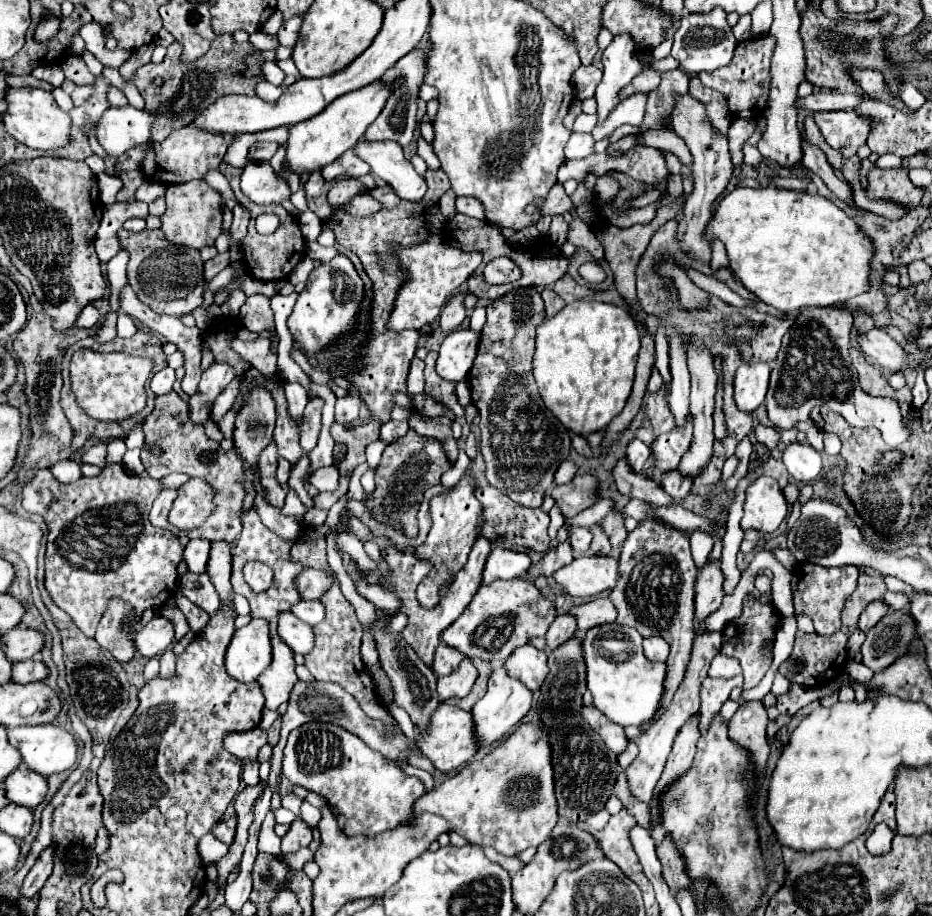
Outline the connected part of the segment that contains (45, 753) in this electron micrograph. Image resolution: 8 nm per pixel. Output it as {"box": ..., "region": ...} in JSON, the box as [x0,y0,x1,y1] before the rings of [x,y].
{"box":[8,724,78,776],"region":[[[40,724],[40,726],[20,726],[20,728],[10,728],[8,730],[8,740],[10,744],[20,752],[22,762],[42,774],[42,776],[50,776],[50,774],[58,774],[64,770],[70,770],[76,764],[76,752],[78,752],[78,744],[74,740],[74,736],[70,732],[66,732],[60,726],[54,724]]]}

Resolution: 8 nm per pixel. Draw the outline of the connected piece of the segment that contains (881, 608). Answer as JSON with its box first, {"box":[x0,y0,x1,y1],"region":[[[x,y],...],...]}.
{"box":[858,600,890,632],"region":[[[878,600],[878,602],[872,602],[862,614],[860,614],[860,620],[858,620],[858,628],[862,630],[862,632],[868,632],[870,628],[874,628],[886,614],[890,612],[890,608],[882,602],[882,600]]]}

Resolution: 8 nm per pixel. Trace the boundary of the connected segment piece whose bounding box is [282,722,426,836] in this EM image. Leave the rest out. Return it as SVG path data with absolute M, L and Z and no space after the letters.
M306 722L290 732L284 748L282 774L294 786L300 784L320 794L346 836L374 836L408 822L414 802L426 792L422 790L422 782L402 774L392 760L330 722Z

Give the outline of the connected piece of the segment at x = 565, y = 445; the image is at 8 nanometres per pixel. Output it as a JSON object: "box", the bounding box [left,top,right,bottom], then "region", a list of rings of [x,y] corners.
{"box":[468,288,570,508],"region":[[[518,288],[500,296],[488,304],[488,320],[482,328],[478,356],[468,374],[472,388],[472,402],[480,412],[480,452],[486,462],[486,478],[492,486],[502,490],[510,500],[524,508],[540,508],[546,490],[554,482],[554,472],[570,454],[568,430],[550,414],[538,394],[532,376],[532,354],[534,354],[534,332],[544,322],[544,304],[536,290]]]}

